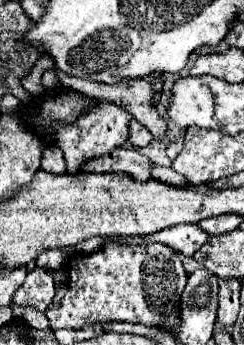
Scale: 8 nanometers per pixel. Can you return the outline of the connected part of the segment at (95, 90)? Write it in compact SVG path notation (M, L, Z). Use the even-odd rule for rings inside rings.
M57 70L57 78L63 86L73 88L77 92L83 92L91 98L103 98L111 100L123 108L129 108L135 120L139 120L143 126L151 130L155 138L163 138L167 132L167 122L159 116L159 112L151 106L151 84L143 78L123 78L117 84L101 84L93 80L75 78L67 72Z

